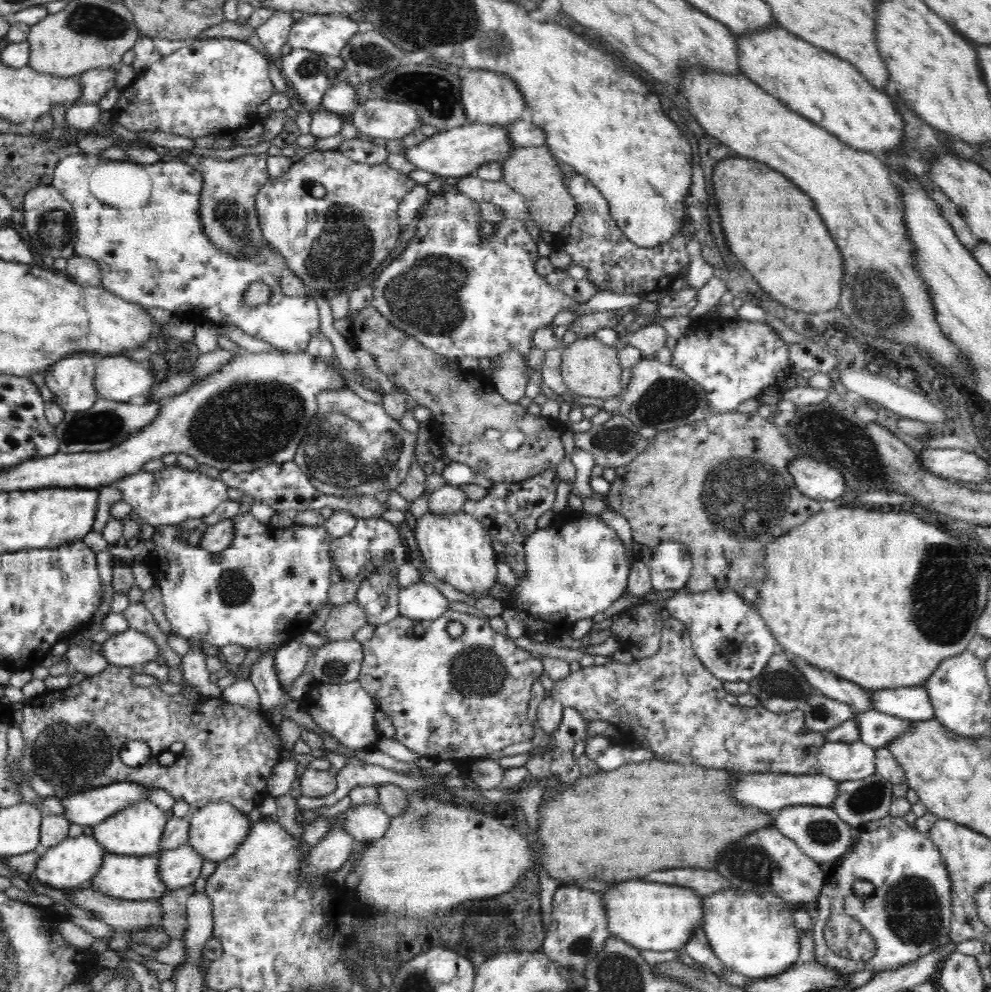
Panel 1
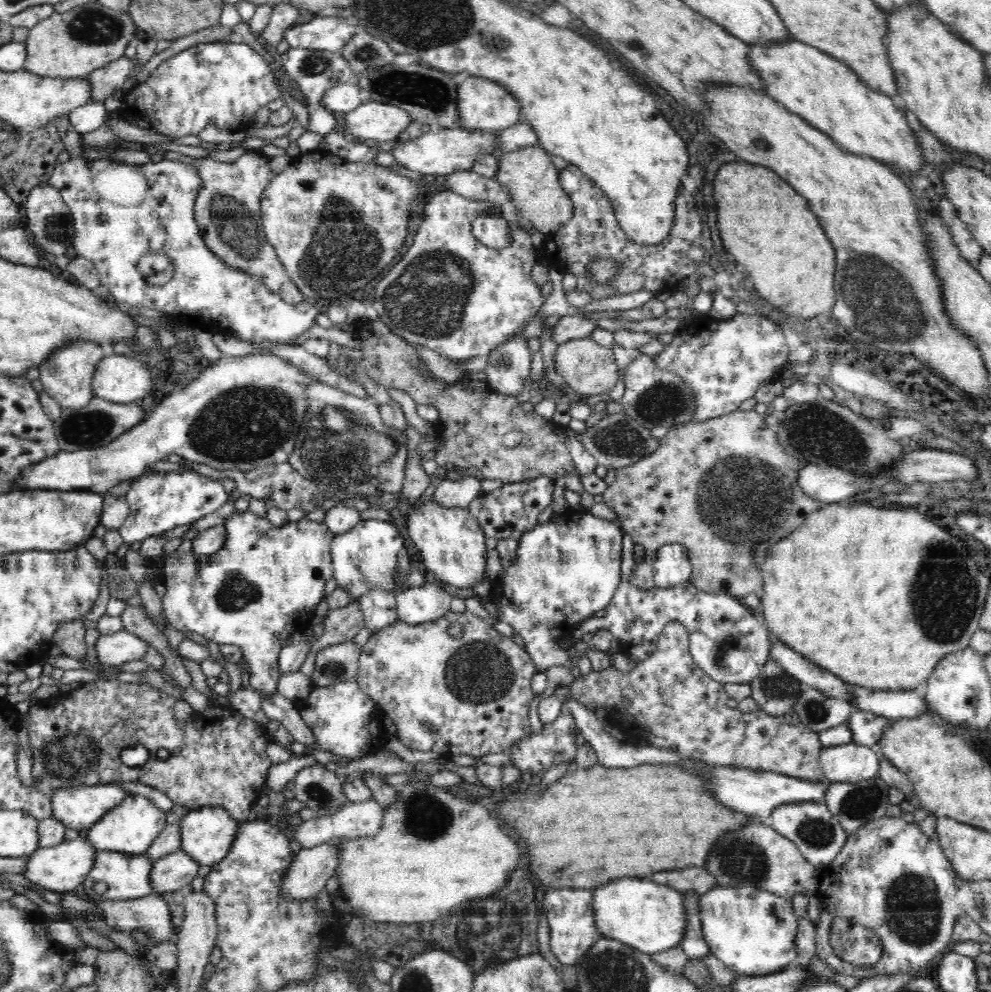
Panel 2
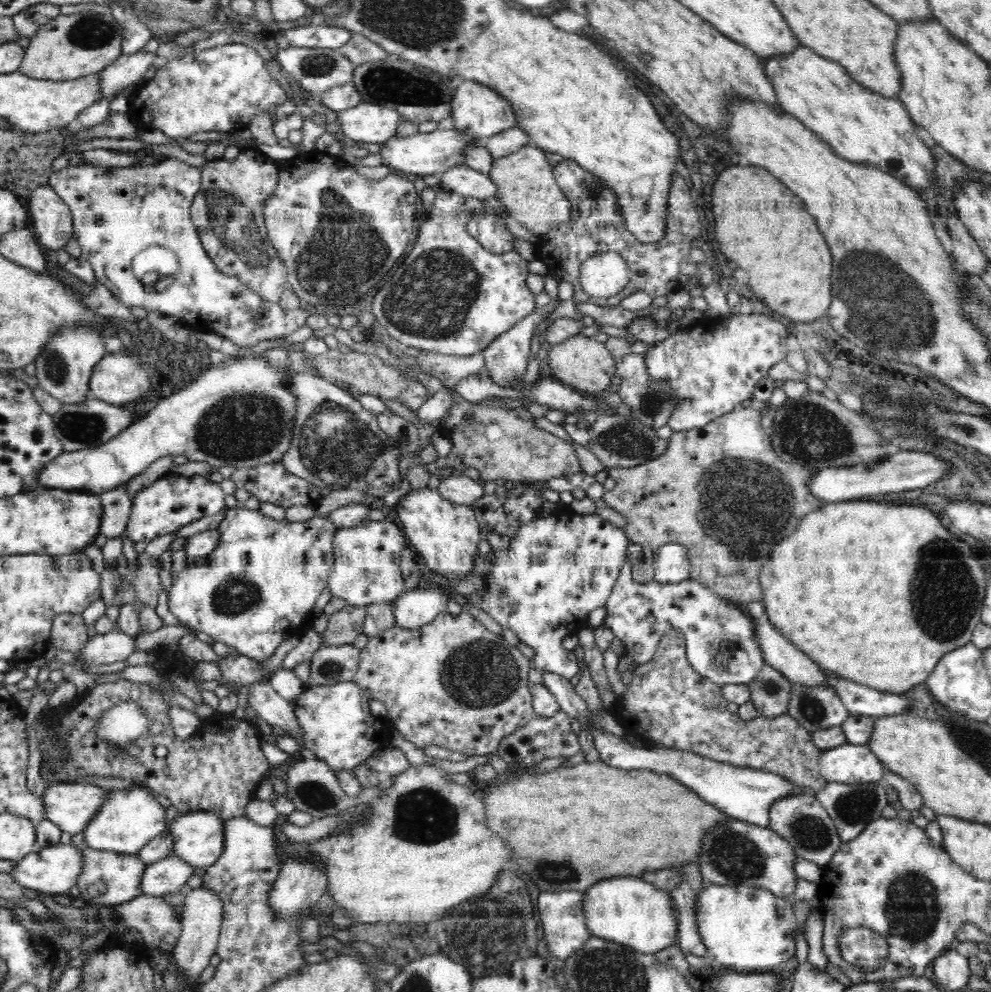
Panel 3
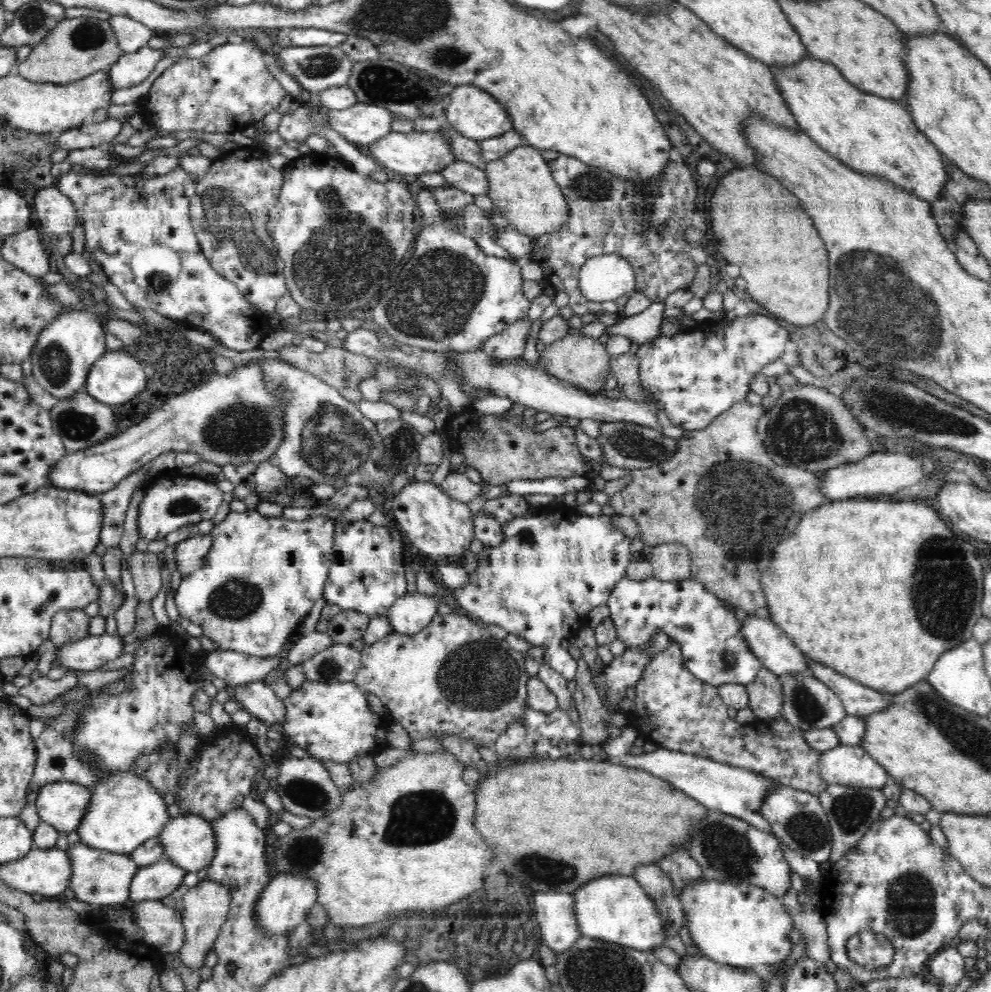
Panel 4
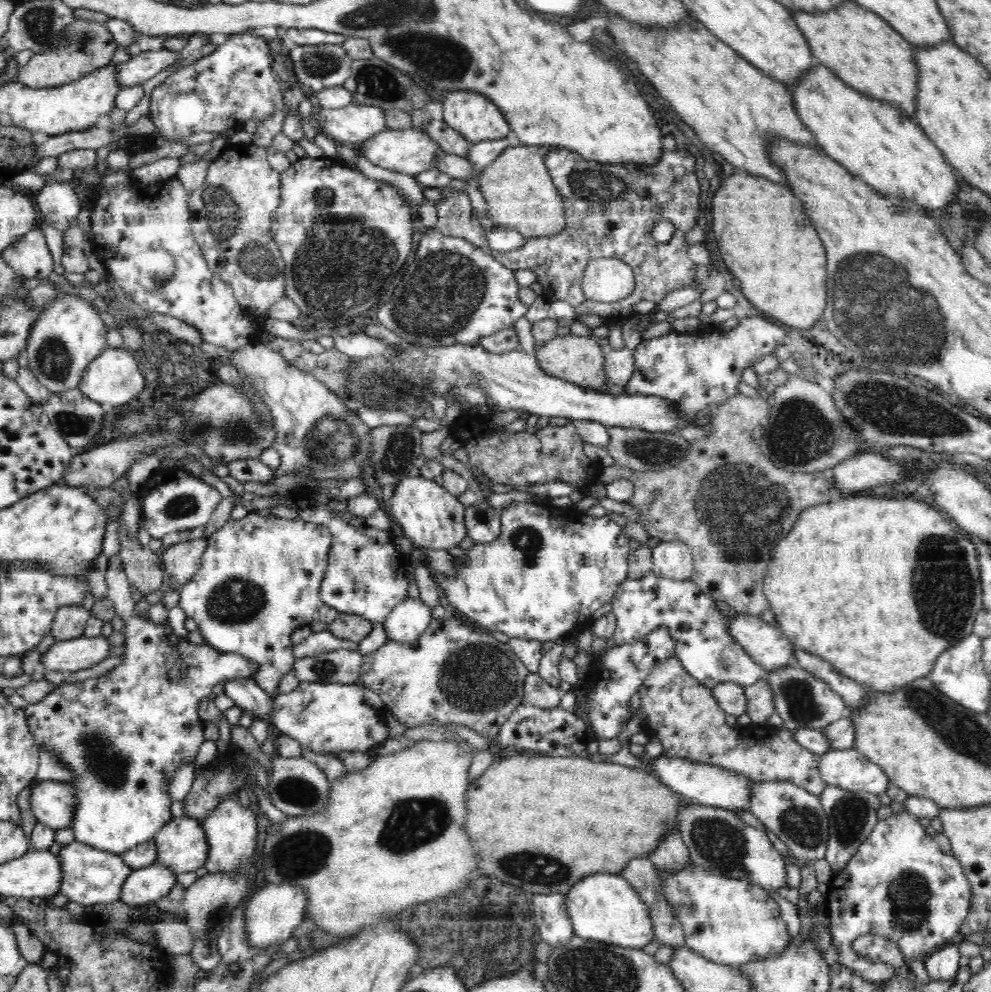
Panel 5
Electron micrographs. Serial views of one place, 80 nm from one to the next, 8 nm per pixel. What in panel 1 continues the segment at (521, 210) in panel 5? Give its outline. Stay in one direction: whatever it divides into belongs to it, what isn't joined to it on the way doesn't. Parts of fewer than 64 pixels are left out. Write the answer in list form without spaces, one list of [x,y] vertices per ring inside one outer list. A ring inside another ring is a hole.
[[[545,145],[516,148],[514,152],[510,152],[510,156],[504,160],[501,166],[502,171],[504,171],[502,181],[526,199],[526,205],[530,207],[528,208],[530,219],[534,220],[541,230],[557,234],[573,221],[577,214],[576,202],[566,190],[566,177],[558,166],[558,160],[554,158],[552,152]]]

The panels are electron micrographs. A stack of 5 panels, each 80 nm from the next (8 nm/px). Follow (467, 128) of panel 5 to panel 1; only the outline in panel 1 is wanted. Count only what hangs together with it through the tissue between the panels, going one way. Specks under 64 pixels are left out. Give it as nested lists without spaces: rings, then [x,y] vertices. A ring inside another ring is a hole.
[[[471,70],[461,79],[461,103],[470,124],[480,123],[490,126],[507,126],[517,121],[524,108],[524,97],[517,84],[505,74],[488,72],[487,70]]]

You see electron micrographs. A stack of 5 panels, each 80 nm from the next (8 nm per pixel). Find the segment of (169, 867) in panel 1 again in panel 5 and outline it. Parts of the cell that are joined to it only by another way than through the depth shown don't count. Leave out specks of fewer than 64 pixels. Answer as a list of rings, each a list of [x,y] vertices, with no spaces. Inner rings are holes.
[[[152,863],[133,870],[126,878],[120,892],[120,901],[132,907],[150,904],[168,896],[171,886],[177,882],[177,874],[161,864]]]

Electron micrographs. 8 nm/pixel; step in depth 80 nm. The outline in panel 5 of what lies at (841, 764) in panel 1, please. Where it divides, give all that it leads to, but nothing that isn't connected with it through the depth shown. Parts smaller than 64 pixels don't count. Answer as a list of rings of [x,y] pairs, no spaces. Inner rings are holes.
[[[854,748],[830,749],[821,756],[819,773],[828,785],[876,795],[882,795],[890,781],[881,766],[868,760]]]

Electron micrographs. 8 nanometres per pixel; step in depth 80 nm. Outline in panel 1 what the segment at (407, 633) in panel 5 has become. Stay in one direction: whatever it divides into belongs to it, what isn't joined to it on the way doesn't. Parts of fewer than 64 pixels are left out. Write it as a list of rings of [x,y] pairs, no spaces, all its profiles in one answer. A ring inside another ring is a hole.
[[[422,580],[401,587],[398,600],[399,615],[412,620],[435,620],[449,610],[448,599],[434,585]]]

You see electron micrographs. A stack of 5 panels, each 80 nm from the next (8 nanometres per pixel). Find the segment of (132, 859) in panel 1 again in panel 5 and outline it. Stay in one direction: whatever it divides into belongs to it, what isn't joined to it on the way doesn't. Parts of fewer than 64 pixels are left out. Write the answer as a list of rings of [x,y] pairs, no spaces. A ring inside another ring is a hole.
[[[76,840],[62,846],[57,854],[62,870],[60,894],[72,902],[91,905],[106,904],[120,899],[122,885],[133,871],[119,854],[107,850],[100,850]]]

